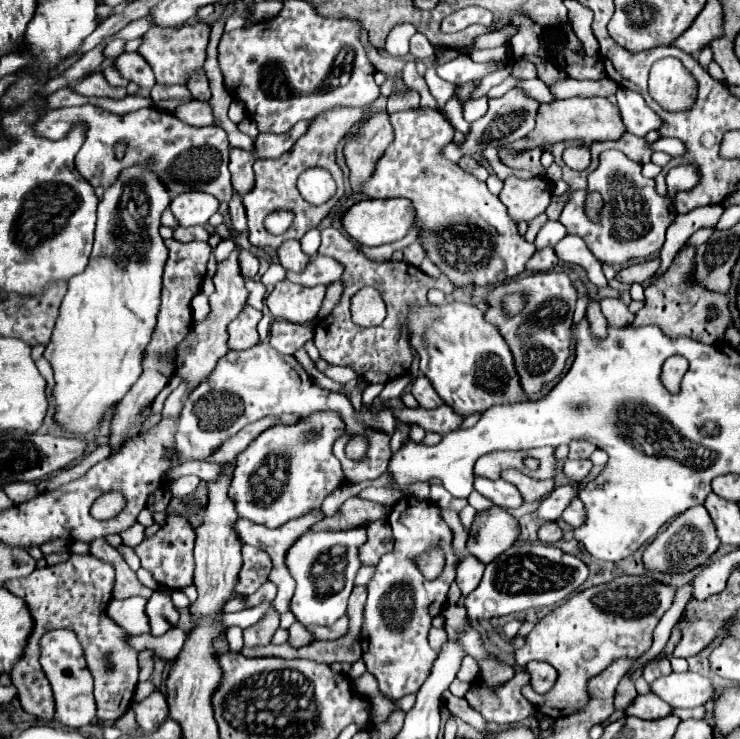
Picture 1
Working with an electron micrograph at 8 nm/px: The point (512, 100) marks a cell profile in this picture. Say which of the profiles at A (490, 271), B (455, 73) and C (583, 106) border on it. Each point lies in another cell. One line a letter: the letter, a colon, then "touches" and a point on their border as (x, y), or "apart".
A: touches (445, 156)
B: apart
C: touches (528, 133)

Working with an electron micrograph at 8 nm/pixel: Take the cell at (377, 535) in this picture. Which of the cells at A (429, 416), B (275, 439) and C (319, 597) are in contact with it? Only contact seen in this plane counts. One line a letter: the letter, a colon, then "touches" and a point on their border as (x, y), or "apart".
A: apart
B: apart
C: touches (360, 545)

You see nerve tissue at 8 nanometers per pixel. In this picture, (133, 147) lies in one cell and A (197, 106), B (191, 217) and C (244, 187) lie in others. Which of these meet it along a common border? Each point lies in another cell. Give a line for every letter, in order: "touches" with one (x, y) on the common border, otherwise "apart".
A: touches (189, 123)
B: touches (198, 191)
C: touches (231, 182)

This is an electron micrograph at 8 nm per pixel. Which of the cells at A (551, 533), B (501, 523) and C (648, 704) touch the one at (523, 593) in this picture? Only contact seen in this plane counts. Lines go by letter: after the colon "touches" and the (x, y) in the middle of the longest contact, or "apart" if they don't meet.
A: touches (545, 542)
B: touches (501, 553)
C: apart

